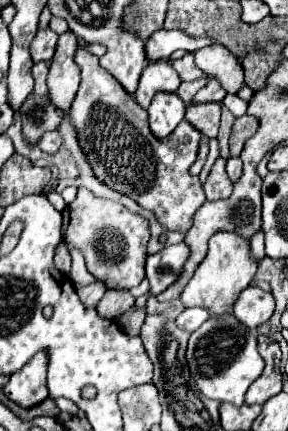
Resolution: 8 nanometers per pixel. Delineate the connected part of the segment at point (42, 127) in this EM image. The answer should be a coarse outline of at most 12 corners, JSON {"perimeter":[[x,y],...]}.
{"perimeter":[[47,64],[31,70],[35,88],[21,104],[23,138],[37,146],[65,112],[47,90]]}

